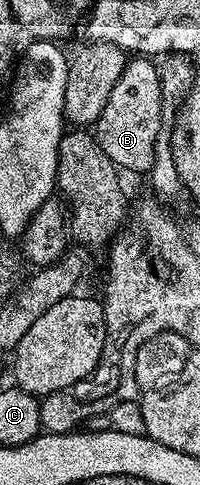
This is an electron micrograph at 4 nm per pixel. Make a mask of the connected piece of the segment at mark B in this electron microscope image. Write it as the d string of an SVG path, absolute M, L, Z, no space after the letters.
M132 57L125 62L118 85L110 89L110 101L106 101L106 109L102 109L94 124L94 134L98 145L102 145L102 153L106 153L121 172L148 173L156 164L156 142L162 133L160 122L165 119L157 64L148 57Z

